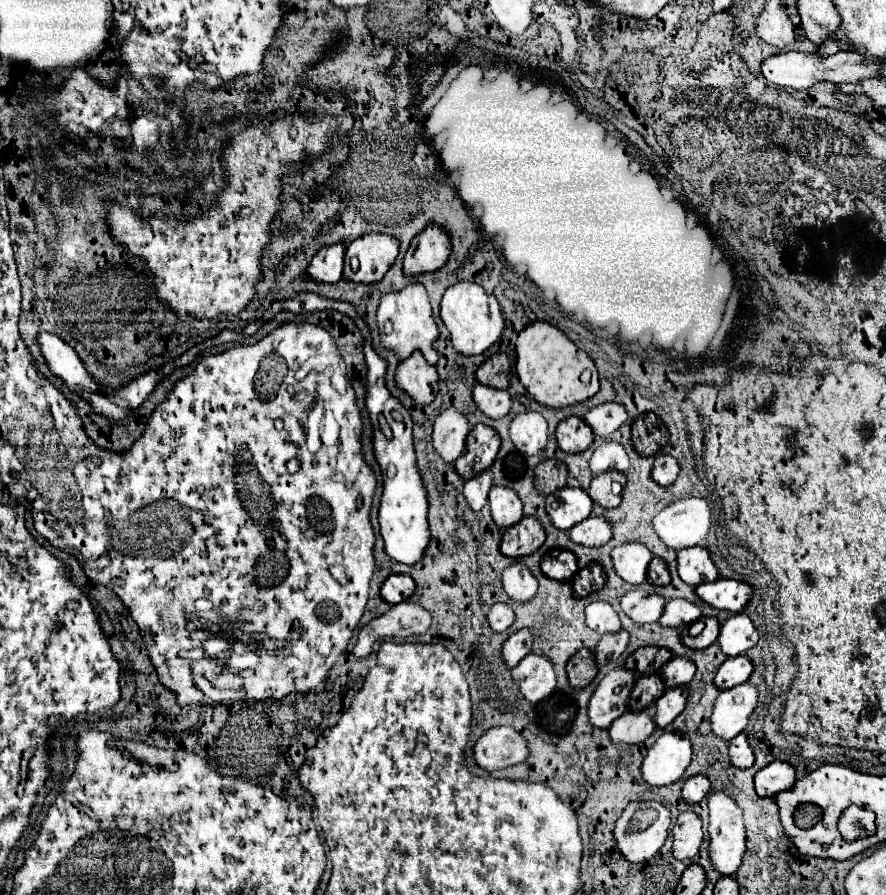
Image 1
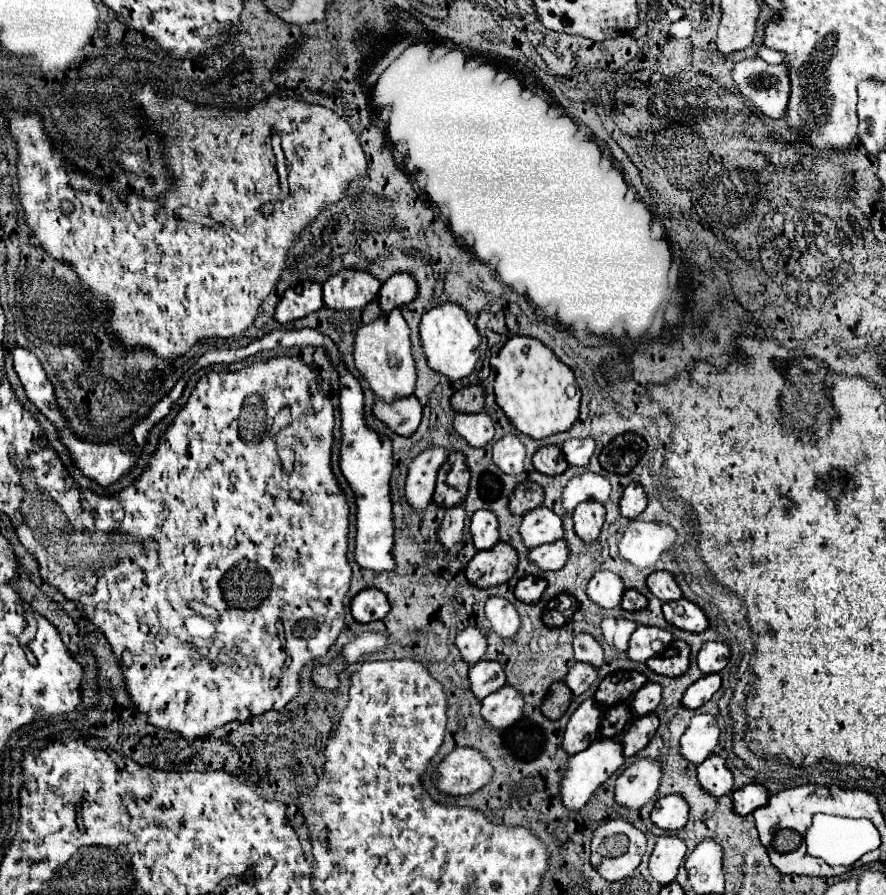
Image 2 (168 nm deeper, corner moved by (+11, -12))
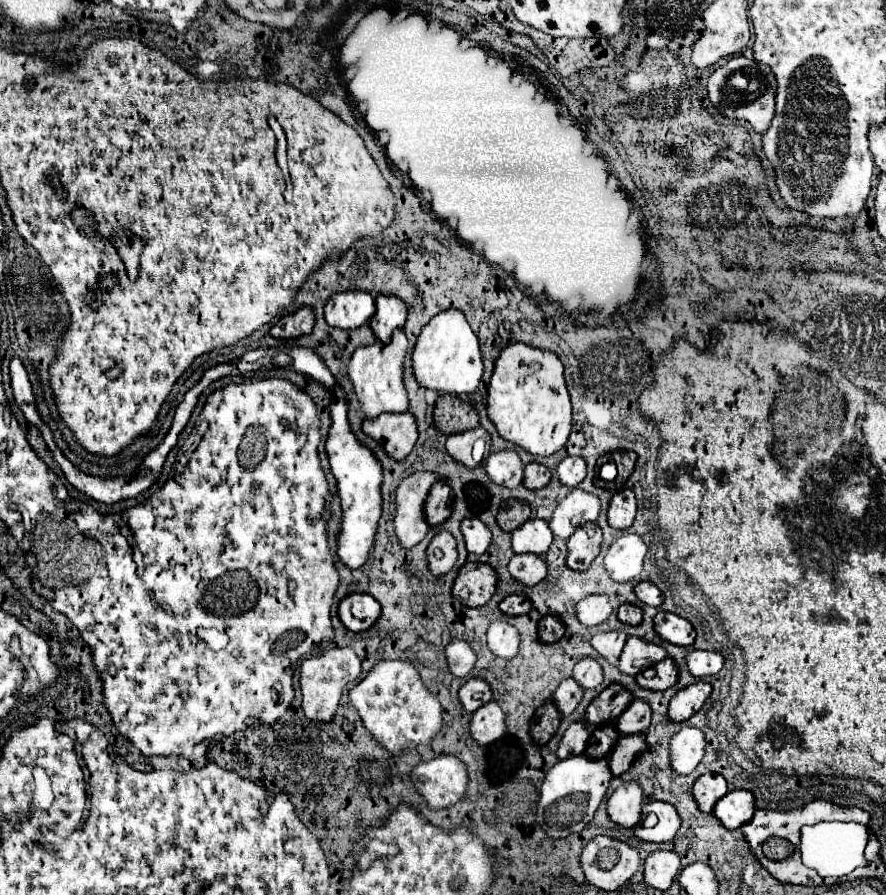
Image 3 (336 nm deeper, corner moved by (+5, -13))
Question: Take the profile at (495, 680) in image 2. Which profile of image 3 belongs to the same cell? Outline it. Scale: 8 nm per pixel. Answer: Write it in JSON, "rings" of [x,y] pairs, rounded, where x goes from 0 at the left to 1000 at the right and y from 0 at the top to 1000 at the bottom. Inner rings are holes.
{"rings":[[[533,756],[519,768],[517,777],[519,777],[524,792],[528,797],[535,797],[540,790],[544,790],[546,785],[551,785],[555,781],[555,768],[553,768],[551,761]]]}

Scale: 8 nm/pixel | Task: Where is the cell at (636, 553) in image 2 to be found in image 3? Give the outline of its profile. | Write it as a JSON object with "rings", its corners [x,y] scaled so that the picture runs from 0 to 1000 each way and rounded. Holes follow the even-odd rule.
{"rings":[[[707,596],[698,604],[693,604],[686,613],[686,620],[682,622],[682,631],[693,645],[693,649],[711,649],[720,647],[720,642],[727,636],[731,611],[718,596]]]}

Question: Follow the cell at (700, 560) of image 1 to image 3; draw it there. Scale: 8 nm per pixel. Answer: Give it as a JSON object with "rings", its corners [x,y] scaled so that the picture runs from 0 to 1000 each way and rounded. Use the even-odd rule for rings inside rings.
{"rings":[[[722,649],[718,656],[716,656],[720,669],[729,676],[738,676],[738,678],[745,678],[749,667],[747,667],[747,660],[736,651],[736,649]]]}

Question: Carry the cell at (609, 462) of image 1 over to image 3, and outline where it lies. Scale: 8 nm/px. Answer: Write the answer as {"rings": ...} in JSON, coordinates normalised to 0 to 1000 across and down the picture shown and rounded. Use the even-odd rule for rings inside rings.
{"rings":[[[655,544],[646,546],[641,555],[628,566],[621,580],[625,600],[641,602],[650,593],[650,589],[659,587],[661,582],[673,582],[677,571],[679,571],[679,562],[675,553],[659,549]]]}

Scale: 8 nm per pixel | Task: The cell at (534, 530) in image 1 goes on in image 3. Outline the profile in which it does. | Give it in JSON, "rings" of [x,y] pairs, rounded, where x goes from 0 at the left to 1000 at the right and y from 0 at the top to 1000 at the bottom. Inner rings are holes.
{"rings":[[[526,629],[512,649],[512,667],[526,678],[542,678],[555,669],[562,656],[562,640],[551,629]]]}

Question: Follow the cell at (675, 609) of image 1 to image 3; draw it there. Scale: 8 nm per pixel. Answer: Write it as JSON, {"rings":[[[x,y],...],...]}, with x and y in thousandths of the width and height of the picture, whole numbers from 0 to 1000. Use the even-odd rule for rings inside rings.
{"rings":[[[709,712],[704,727],[700,732],[700,750],[709,754],[718,754],[729,743],[738,743],[752,734],[752,725],[747,721],[734,718],[725,712]]]}

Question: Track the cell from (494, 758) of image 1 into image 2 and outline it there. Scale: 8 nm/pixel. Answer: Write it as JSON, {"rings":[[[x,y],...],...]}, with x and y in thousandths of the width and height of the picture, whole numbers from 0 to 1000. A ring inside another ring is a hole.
{"rings":[[[512,836],[490,860],[490,878],[503,889],[528,889],[551,876],[555,856],[535,836]]]}

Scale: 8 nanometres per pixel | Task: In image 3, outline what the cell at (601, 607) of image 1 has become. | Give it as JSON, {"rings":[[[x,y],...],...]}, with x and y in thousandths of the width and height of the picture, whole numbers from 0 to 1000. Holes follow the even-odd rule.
{"rings":[[[657,734],[650,745],[646,756],[659,768],[659,770],[670,770],[679,763],[679,745],[670,734]]]}

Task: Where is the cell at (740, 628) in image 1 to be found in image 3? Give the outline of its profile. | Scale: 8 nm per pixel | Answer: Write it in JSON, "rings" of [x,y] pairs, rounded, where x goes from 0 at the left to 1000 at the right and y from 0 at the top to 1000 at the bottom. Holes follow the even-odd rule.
{"rings":[[[781,727],[774,739],[777,739],[777,747],[783,756],[808,754],[817,743],[817,734],[808,727]]]}

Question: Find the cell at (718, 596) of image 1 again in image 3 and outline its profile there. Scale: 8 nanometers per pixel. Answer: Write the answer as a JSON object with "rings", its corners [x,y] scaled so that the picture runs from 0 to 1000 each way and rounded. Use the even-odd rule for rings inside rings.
{"rings":[[[754,683],[740,685],[738,703],[745,707],[745,712],[749,716],[761,718],[761,721],[781,721],[786,714],[786,709],[781,709],[783,698],[777,692],[765,689],[761,685],[754,685]]]}

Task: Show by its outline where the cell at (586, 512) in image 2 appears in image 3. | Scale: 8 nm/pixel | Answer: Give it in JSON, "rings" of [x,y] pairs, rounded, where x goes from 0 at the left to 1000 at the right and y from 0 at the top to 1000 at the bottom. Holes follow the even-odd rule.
{"rings":[[[664,582],[657,589],[652,589],[648,598],[641,602],[641,631],[650,638],[659,638],[677,618],[677,607],[679,591],[675,589],[675,584]]]}

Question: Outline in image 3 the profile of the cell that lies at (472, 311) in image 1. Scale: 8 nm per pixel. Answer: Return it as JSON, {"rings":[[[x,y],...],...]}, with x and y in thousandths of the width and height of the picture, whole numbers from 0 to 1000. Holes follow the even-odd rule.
{"rings":[[[503,345],[476,365],[465,394],[465,408],[472,428],[483,435],[506,437],[512,441],[528,441],[537,437],[544,423],[542,383],[521,347]]]}

